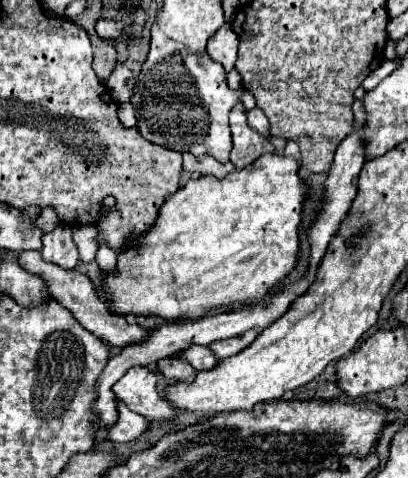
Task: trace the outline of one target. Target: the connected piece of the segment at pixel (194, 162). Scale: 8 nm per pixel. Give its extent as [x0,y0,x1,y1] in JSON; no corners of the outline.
[182,154,236,178]

